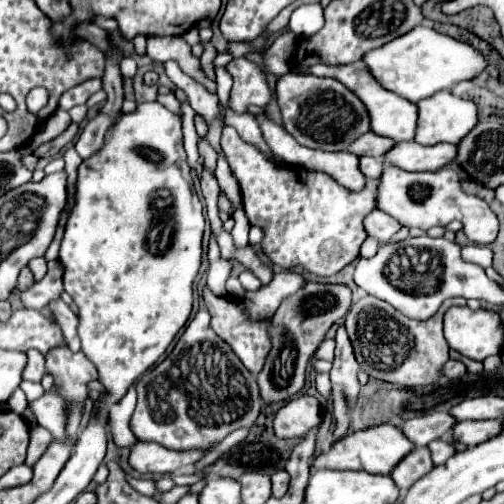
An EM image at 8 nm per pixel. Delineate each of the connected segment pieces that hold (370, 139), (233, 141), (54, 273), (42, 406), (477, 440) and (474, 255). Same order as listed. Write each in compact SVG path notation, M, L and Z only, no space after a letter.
M373 132L363 134L361 138L355 138L353 144L349 144L349 152L357 154L357 156L375 156L381 158L395 142L391 142L389 138L377 136Z
M233 126L223 128L221 150L225 152L227 162L235 174L235 178L239 180L243 208L249 218L249 224L259 226L265 234L263 242L261 242L261 250L275 266L281 266L285 270L293 270L299 266L313 276L329 278L329 276L335 276L339 270L343 270L347 264L351 264L359 256L359 248L367 238L365 228L363 228L363 218L375 210L377 180L367 180L363 190L353 192L353 190L347 190L345 186L341 186L339 182L335 182L335 178L331 178L325 172L305 170L301 166L285 166L285 164L277 166L257 146L245 142Z
M51 260L48 262L48 271L45 274L45 280L33 284L29 290L21 292L21 302L25 308L33 308L33 310L43 310L47 306L47 302L57 300L59 294L63 292L63 268L59 264L59 260Z
M55 388L31 402L29 410L35 410L37 424L47 428L55 438L65 436L65 400L57 396Z
M465 420L453 424L453 440L457 444L475 446L481 444L493 436L497 436L503 430L499 420Z
M475 244L463 246L463 248L461 248L461 256L463 256L465 262L473 262L473 264L479 264L479 266L483 266L483 268L491 266L491 250L489 250L489 246L479 246Z

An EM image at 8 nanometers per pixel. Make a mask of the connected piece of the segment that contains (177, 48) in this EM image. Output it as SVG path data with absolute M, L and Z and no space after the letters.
M149 36L147 38L147 56L153 62L175 60L185 74L189 74L201 86L205 86L211 94L215 94L217 84L203 74L203 70L199 68L201 66L199 58L193 56L191 46L181 36Z

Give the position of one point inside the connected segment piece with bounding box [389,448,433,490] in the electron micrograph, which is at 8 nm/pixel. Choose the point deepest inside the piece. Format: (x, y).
(417, 463)

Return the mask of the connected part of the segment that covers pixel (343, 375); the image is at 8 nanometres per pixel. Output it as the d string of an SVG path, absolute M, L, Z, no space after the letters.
M339 326L337 336L335 336L337 348L335 348L335 360L333 360L333 368L329 372L331 382L339 384L347 396L347 400L353 404L359 392L359 382L357 382L357 372L359 372L359 364L353 356L353 348L349 342L349 336L345 334L345 326Z

